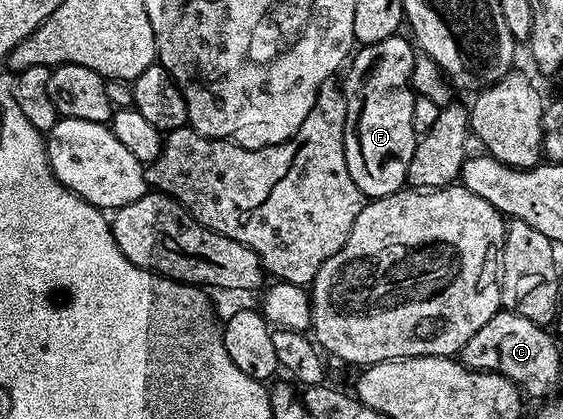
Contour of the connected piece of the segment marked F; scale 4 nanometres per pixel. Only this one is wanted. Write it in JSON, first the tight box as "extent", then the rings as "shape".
{"extent":[344,35,420,199],"shape":[[[395,35],[380,39],[380,43],[361,46],[349,58],[345,70],[344,155],[348,172],[366,199],[387,197],[406,185],[408,163],[412,163],[414,149],[420,140],[412,127],[416,94],[410,83],[416,49],[409,36],[402,36]]]}

